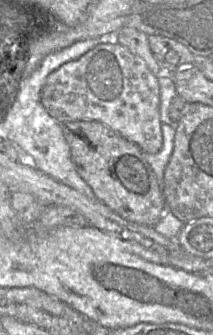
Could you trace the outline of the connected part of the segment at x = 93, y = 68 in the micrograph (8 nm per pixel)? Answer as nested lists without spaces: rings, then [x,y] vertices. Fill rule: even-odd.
[[[118,42],[99,43],[80,58],[63,64],[46,78],[41,102],[59,123],[98,121],[137,145],[143,153],[155,154],[162,147],[159,78],[145,62]]]

